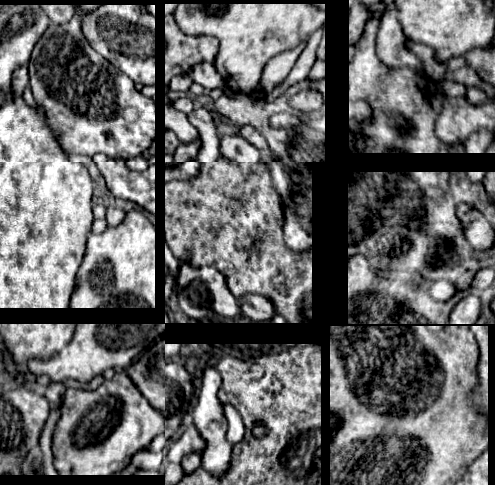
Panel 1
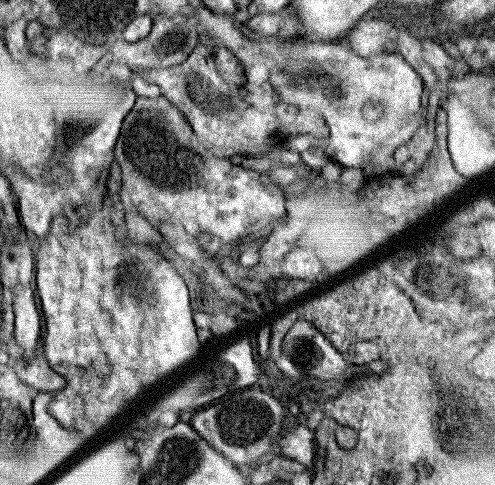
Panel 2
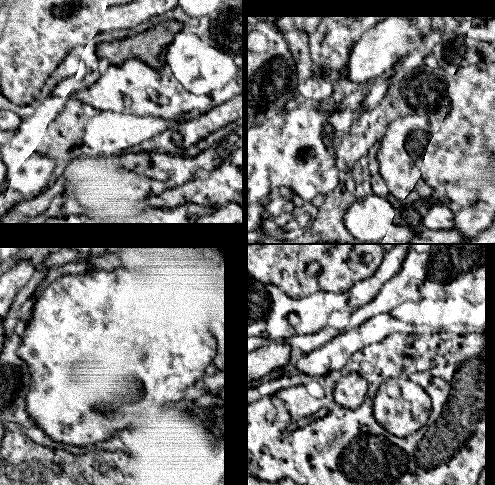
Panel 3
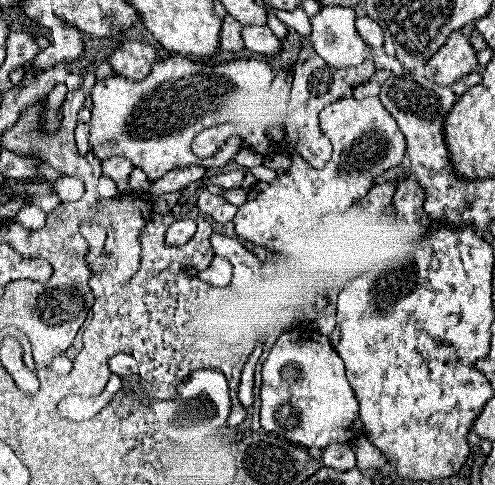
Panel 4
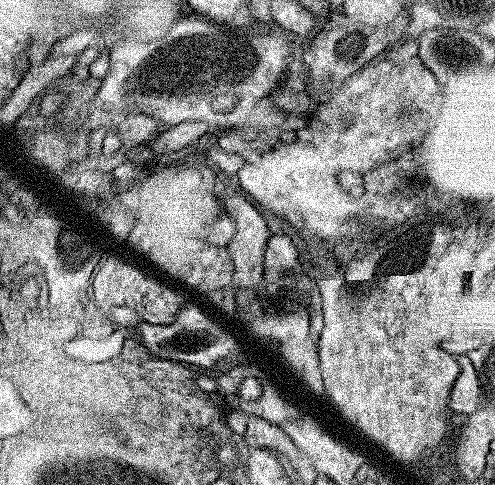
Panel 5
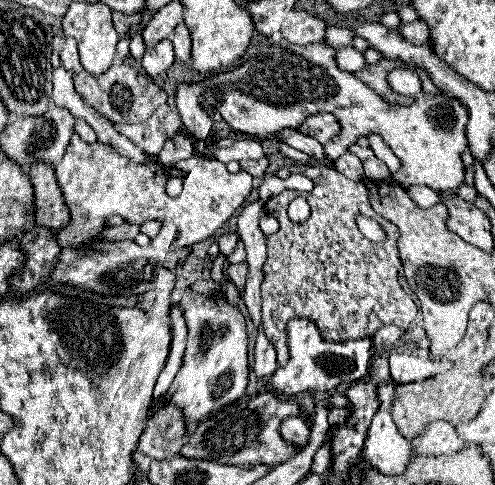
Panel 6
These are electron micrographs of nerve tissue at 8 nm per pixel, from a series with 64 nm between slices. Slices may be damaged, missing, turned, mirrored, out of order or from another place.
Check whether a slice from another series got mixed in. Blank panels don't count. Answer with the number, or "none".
3

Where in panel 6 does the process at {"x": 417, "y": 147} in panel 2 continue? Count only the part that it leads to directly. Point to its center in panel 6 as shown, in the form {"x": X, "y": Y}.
{"x": 322, "y": 128}

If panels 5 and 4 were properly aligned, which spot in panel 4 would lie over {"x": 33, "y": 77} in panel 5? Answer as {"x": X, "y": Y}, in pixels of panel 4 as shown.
{"x": 15, "y": 90}

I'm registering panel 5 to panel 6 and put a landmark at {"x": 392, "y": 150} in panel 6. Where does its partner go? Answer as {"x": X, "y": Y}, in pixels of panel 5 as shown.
{"x": 77, "y": 168}

